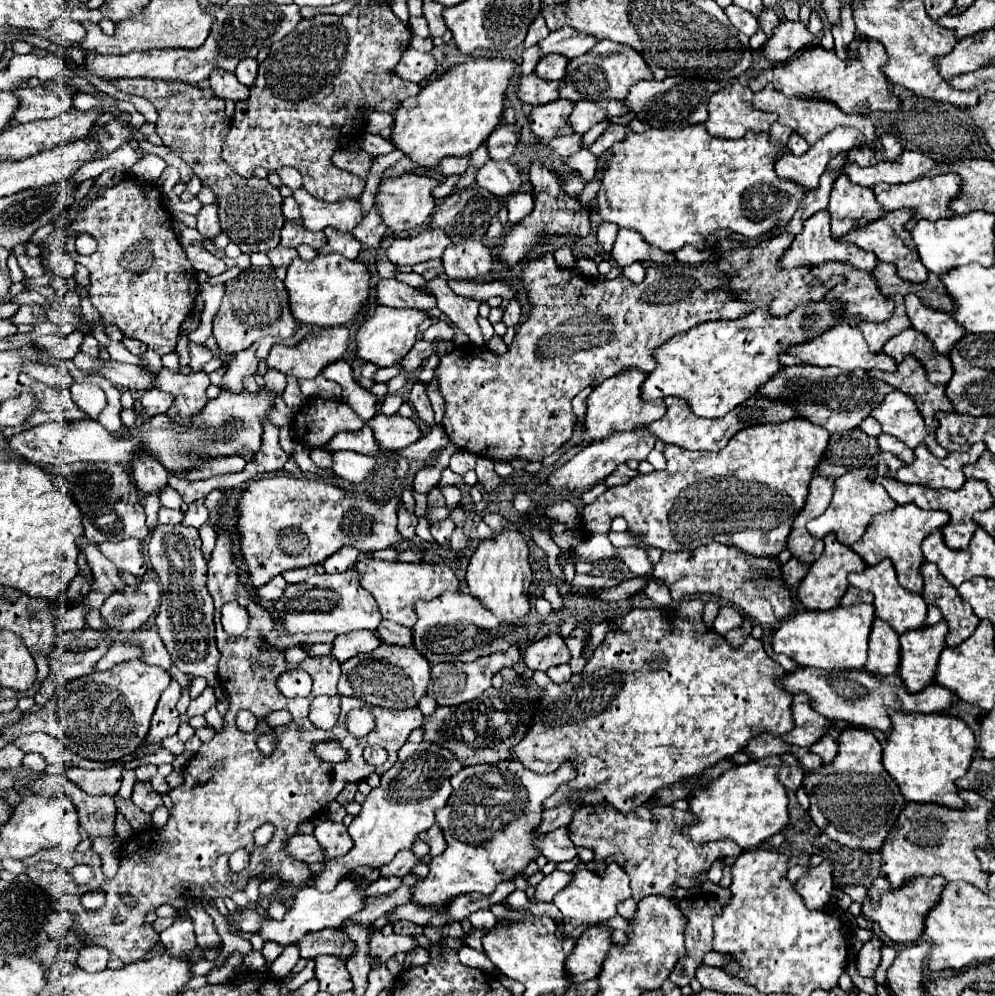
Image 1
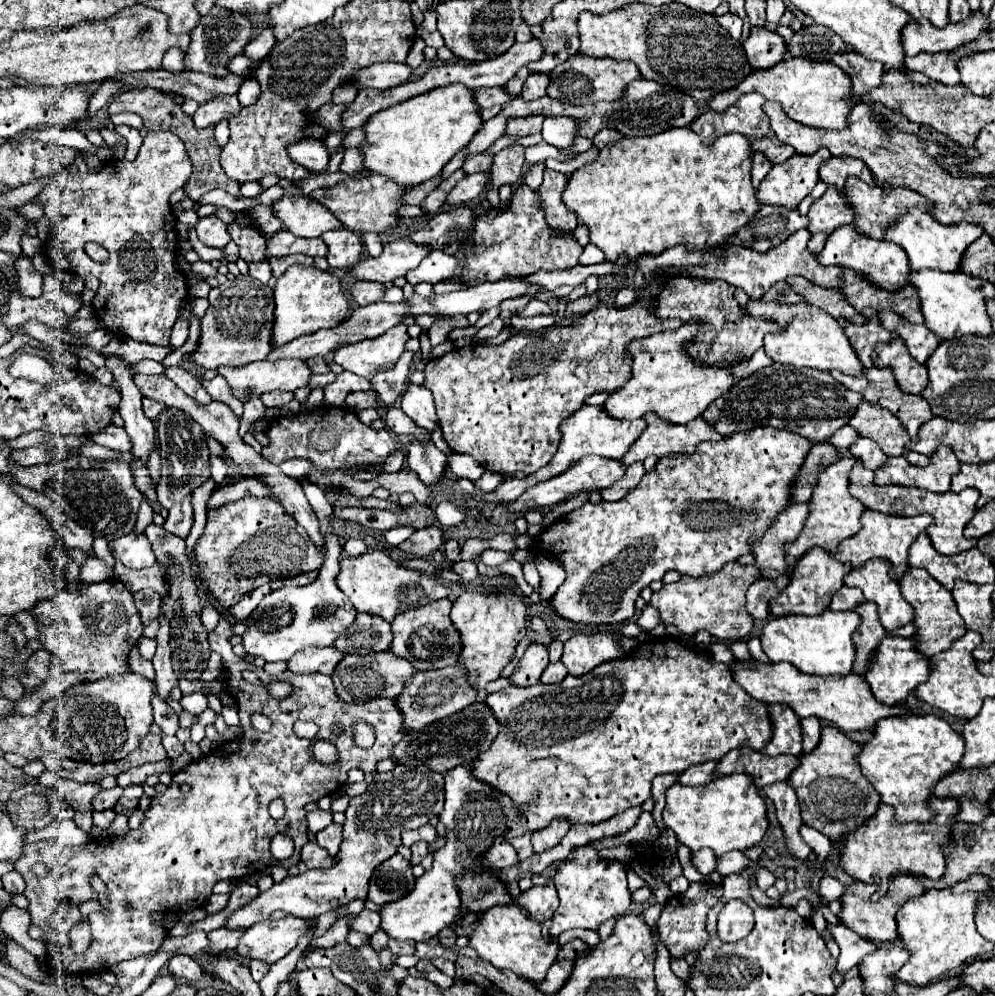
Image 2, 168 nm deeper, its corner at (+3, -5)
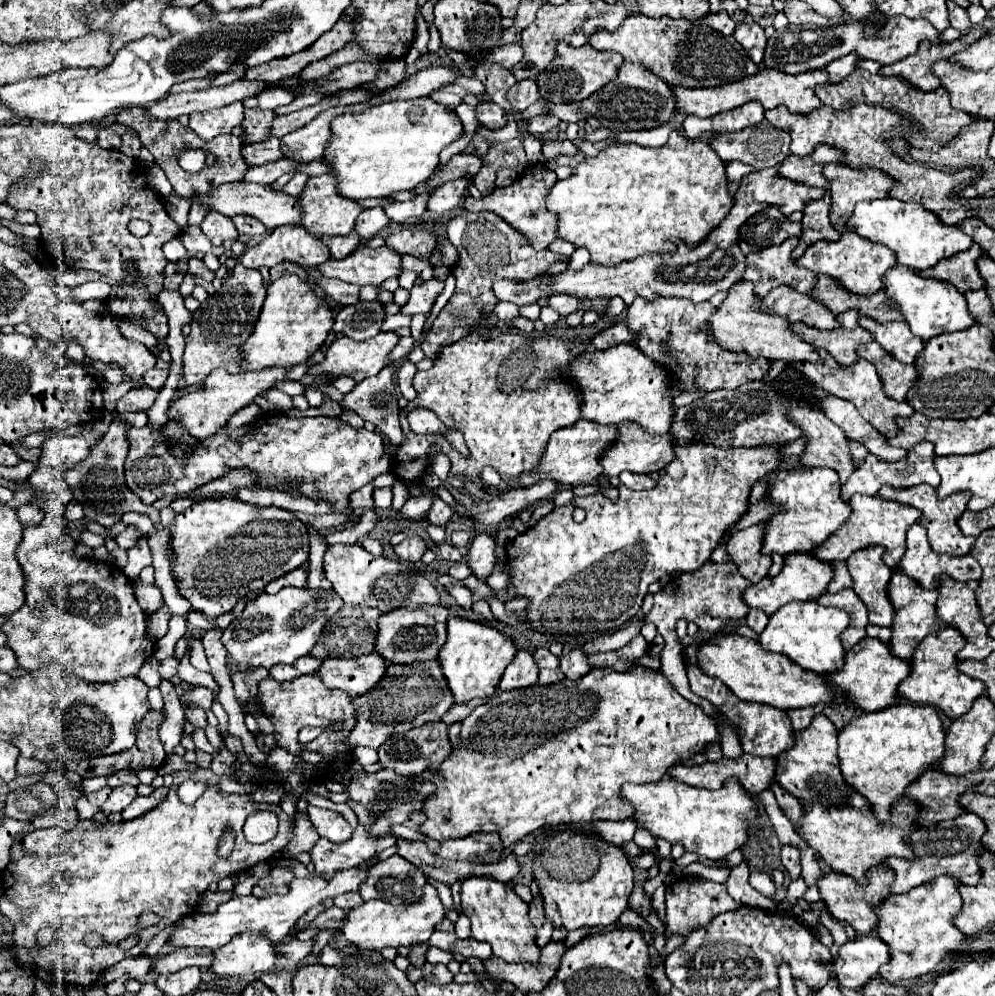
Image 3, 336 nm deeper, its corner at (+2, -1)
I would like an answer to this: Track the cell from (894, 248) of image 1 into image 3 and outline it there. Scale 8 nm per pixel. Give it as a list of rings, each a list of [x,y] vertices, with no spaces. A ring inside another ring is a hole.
[[[843,233],[839,241],[813,243],[801,259],[797,259],[799,267],[805,267],[815,273],[825,273],[835,277],[847,291],[857,295],[873,295],[881,291],[881,279],[887,269],[895,265],[897,257],[889,251],[889,247],[881,247],[881,243],[869,243],[869,239],[861,239],[857,233]]]

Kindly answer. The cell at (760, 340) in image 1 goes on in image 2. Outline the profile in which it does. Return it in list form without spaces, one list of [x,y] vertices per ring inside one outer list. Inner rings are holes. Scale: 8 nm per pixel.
[[[686,323],[684,327],[678,327],[678,331],[662,331],[628,343],[626,349],[632,357],[632,377],[620,389],[608,395],[602,409],[614,419],[640,419],[652,411],[674,425],[684,425],[694,417],[700,417],[708,403],[720,395],[726,395],[736,381],[732,377],[732,367],[728,371],[696,367],[696,363],[684,355],[682,343],[684,339],[692,339],[692,335],[696,335],[696,325]]]

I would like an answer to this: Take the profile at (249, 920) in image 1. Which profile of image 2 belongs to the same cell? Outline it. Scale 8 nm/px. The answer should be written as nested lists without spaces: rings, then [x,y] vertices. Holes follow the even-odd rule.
[[[220,927],[220,929],[216,929],[216,931],[210,931],[208,933],[208,939],[210,939],[210,945],[208,945],[208,951],[214,955],[214,951],[216,951],[216,955],[220,953],[230,953],[230,951],[234,951],[234,947],[236,947],[236,943],[240,941],[240,935],[242,935],[244,931],[228,931],[228,929],[224,929],[224,927]]]

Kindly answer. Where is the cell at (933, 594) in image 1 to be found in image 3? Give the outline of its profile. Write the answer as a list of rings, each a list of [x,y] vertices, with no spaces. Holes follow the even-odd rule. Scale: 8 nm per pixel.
[[[895,571],[891,581],[889,581],[889,599],[897,611],[895,621],[891,625],[893,629],[893,637],[891,637],[891,649],[893,655],[901,657],[901,659],[911,659],[915,647],[931,633],[937,633],[945,627],[949,627],[935,611],[937,605],[937,589],[923,589],[919,583],[913,583],[913,579],[909,579],[905,573]]]

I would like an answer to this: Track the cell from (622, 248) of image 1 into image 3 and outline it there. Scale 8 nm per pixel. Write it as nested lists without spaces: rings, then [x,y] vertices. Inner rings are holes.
[[[799,237],[787,239],[781,245],[753,251],[745,257],[747,267],[745,267],[743,279],[755,283],[757,287],[755,293],[759,297],[765,297],[771,289],[779,285],[789,285],[803,293],[813,289],[813,283],[817,283],[817,273],[797,267],[795,259],[791,257],[797,243],[799,243]]]

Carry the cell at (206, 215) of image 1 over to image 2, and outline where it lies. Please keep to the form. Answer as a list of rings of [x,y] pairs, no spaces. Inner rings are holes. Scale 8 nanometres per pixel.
[[[204,217],[196,225],[198,239],[208,247],[226,247],[230,243],[230,235],[226,225],[218,217]]]

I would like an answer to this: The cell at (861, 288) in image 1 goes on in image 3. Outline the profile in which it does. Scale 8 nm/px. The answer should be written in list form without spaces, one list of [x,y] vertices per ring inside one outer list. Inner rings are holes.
[[[785,285],[775,287],[767,297],[763,297],[761,307],[767,313],[785,315],[791,323],[803,321],[817,329],[835,329],[839,325],[837,315],[825,309],[823,303],[817,303],[815,299],[809,299],[807,293],[793,291],[793,287]]]

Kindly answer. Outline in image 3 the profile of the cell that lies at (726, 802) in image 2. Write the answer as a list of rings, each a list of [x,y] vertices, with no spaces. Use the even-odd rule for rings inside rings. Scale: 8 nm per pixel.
[[[661,779],[653,783],[621,787],[621,797],[635,805],[633,817],[639,825],[645,825],[655,837],[667,839],[669,843],[683,843],[687,851],[693,851],[707,859],[721,859],[731,851],[743,847],[749,839],[749,827],[759,817],[755,799],[737,783],[727,779],[717,791],[679,783],[675,779]]]

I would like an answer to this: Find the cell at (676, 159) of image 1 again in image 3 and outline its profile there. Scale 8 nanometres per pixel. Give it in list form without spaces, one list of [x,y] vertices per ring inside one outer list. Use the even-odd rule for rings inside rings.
[[[671,131],[669,141],[663,147],[643,147],[637,143],[611,143],[597,157],[585,157],[573,175],[565,181],[557,181],[547,195],[549,211],[559,215],[557,235],[571,241],[575,247],[587,247],[593,263],[617,265],[621,261],[637,259],[645,253],[669,253],[677,249],[671,239],[683,239],[689,245],[697,245],[713,227],[725,219],[735,199],[729,193],[729,181],[725,175],[725,163],[709,147],[709,139],[719,133],[705,133],[697,139],[689,139],[679,131]]]

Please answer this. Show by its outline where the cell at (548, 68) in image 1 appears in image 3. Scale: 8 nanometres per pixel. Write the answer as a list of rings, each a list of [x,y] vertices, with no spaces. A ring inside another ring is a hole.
[[[525,79],[525,81],[517,81],[511,89],[509,89],[509,95],[507,99],[511,101],[511,105],[517,109],[517,111],[525,111],[529,105],[537,103],[541,99],[541,93],[539,93],[539,87],[533,79]]]

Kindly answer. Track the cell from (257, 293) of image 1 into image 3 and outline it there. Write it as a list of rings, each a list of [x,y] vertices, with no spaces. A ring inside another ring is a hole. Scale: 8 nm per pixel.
[[[237,265],[233,269],[231,279],[223,281],[221,289],[201,303],[201,307],[193,313],[191,333],[185,341],[183,377],[187,385],[203,383],[205,375],[209,375],[209,371],[217,367],[223,367],[229,373],[239,373],[243,369],[245,357],[243,357],[241,345],[253,333],[263,301],[265,301],[265,285],[263,285],[261,273],[253,269],[245,269],[243,265]]]

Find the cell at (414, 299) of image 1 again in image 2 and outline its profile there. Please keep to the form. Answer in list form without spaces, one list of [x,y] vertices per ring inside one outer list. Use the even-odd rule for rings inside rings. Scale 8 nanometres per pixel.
[[[356,281],[348,287],[348,293],[354,297],[358,305],[368,305],[368,303],[374,303],[376,299],[384,299],[384,285]]]

